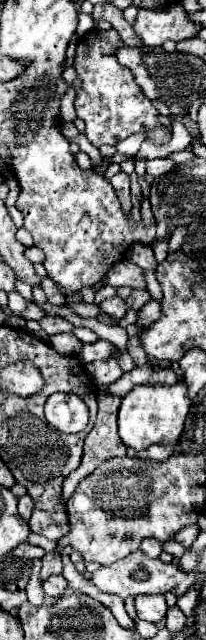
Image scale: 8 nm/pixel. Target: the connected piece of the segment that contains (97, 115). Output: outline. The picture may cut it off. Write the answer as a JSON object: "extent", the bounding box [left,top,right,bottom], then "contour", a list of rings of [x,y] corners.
{"extent":[74,29,158,145],"contour":[[[92,29],[88,35],[84,35],[78,41],[76,47],[76,59],[74,67],[76,73],[82,77],[82,87],[76,91],[76,115],[86,123],[86,137],[92,145],[116,145],[118,141],[148,131],[158,125],[156,115],[158,111],[152,107],[152,101],[144,95],[140,85],[136,85],[134,75],[128,73],[118,61],[116,61],[116,41],[120,41],[120,35],[110,29]]]}

